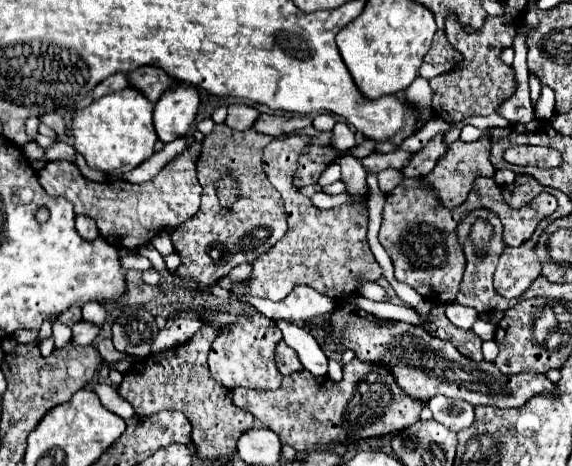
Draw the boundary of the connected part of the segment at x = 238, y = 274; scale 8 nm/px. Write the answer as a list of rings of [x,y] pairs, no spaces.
[[[244,263],[244,265],[236,267],[234,273],[230,273],[228,277],[224,277],[224,279],[220,281],[220,285],[222,285],[222,287],[232,287],[232,283],[244,283],[246,279],[250,279],[250,271],[252,271],[252,267],[250,267],[248,263]]]

